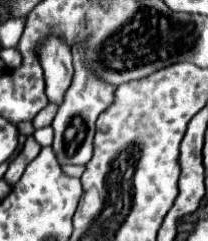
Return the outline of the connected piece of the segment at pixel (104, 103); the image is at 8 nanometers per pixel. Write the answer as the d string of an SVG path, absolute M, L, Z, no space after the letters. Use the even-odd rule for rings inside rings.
M73 44L71 48L73 52L73 66L75 66L75 74L71 80L69 90L65 92L63 104L53 120L53 130L55 130L55 140L53 140L53 152L59 156L73 156L73 164L81 164L85 166L91 160L93 154L93 134L95 134L95 120L99 118L99 114L109 108L109 104L113 104L115 100L115 88L113 84L105 84L103 80L97 80L97 76L93 76L93 72L89 72L89 68L85 66L85 46L83 44Z

